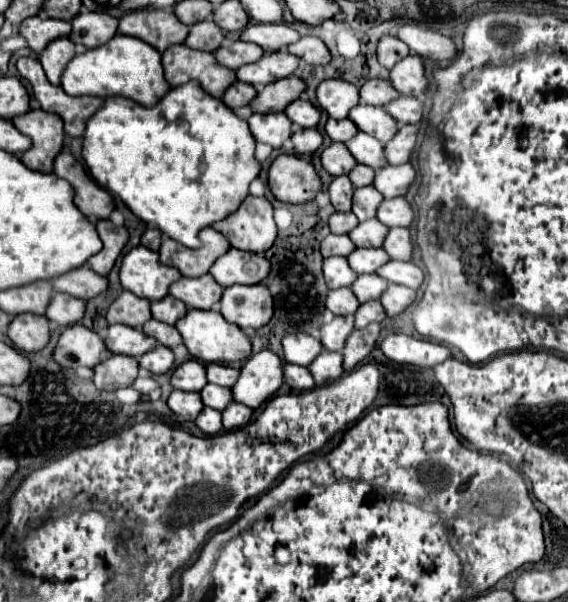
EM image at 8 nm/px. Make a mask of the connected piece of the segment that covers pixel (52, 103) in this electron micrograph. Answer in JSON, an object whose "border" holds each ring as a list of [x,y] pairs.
{"border":[[[21,57],[17,61],[17,69],[31,83],[33,95],[41,103],[41,109],[61,115],[65,133],[71,137],[81,137],[87,119],[105,103],[101,97],[71,97],[61,87],[51,85],[37,59]]]}

